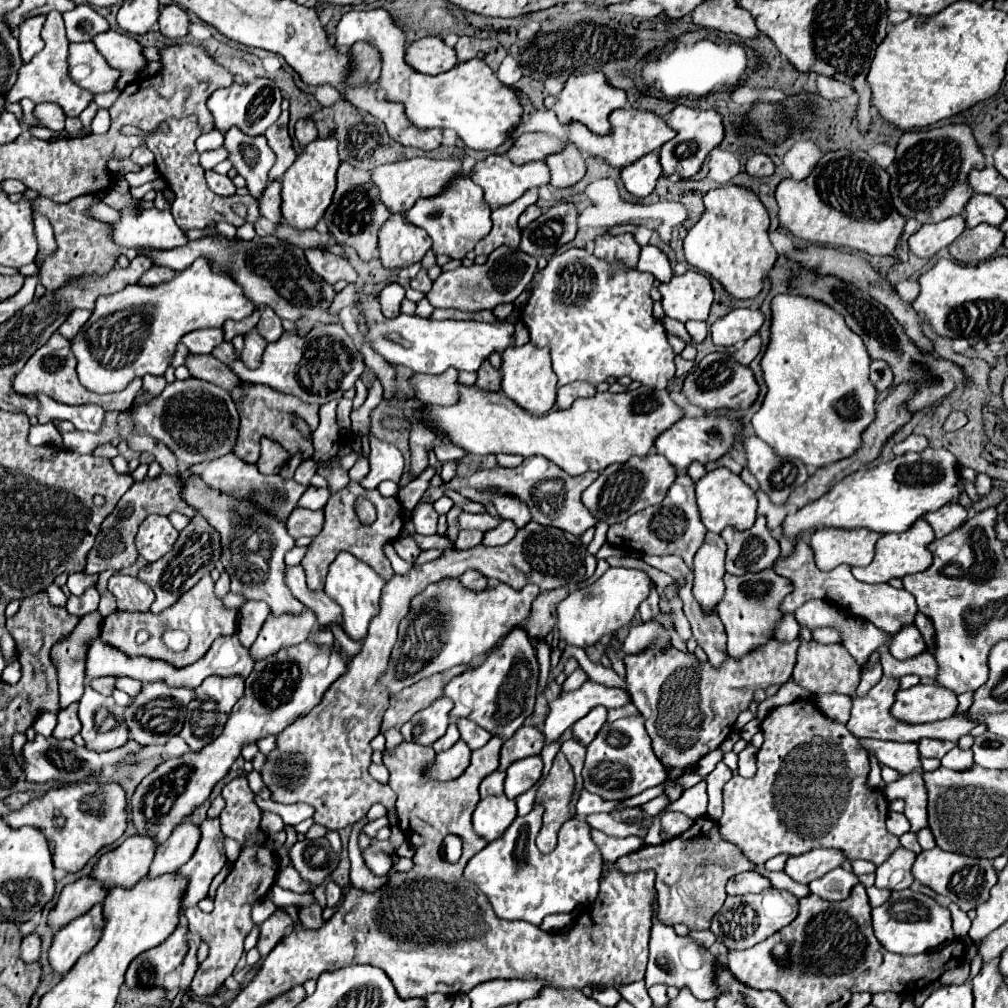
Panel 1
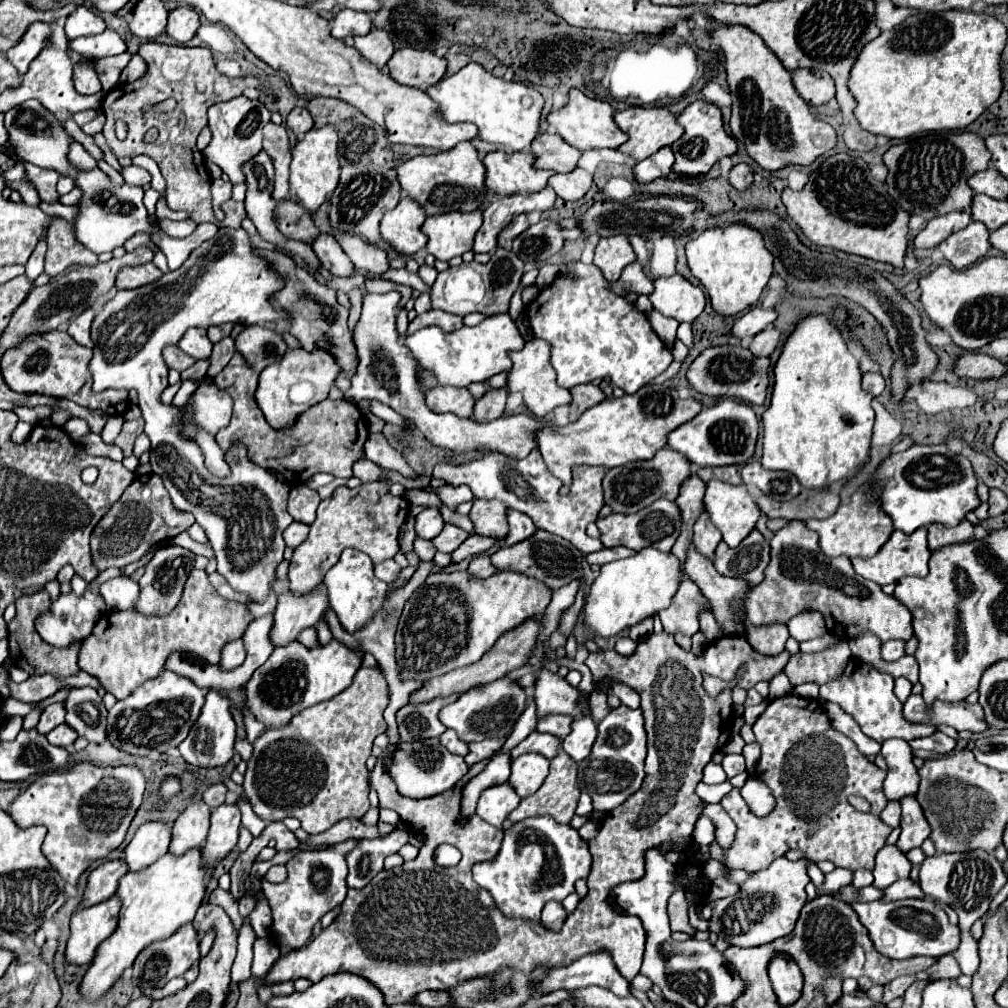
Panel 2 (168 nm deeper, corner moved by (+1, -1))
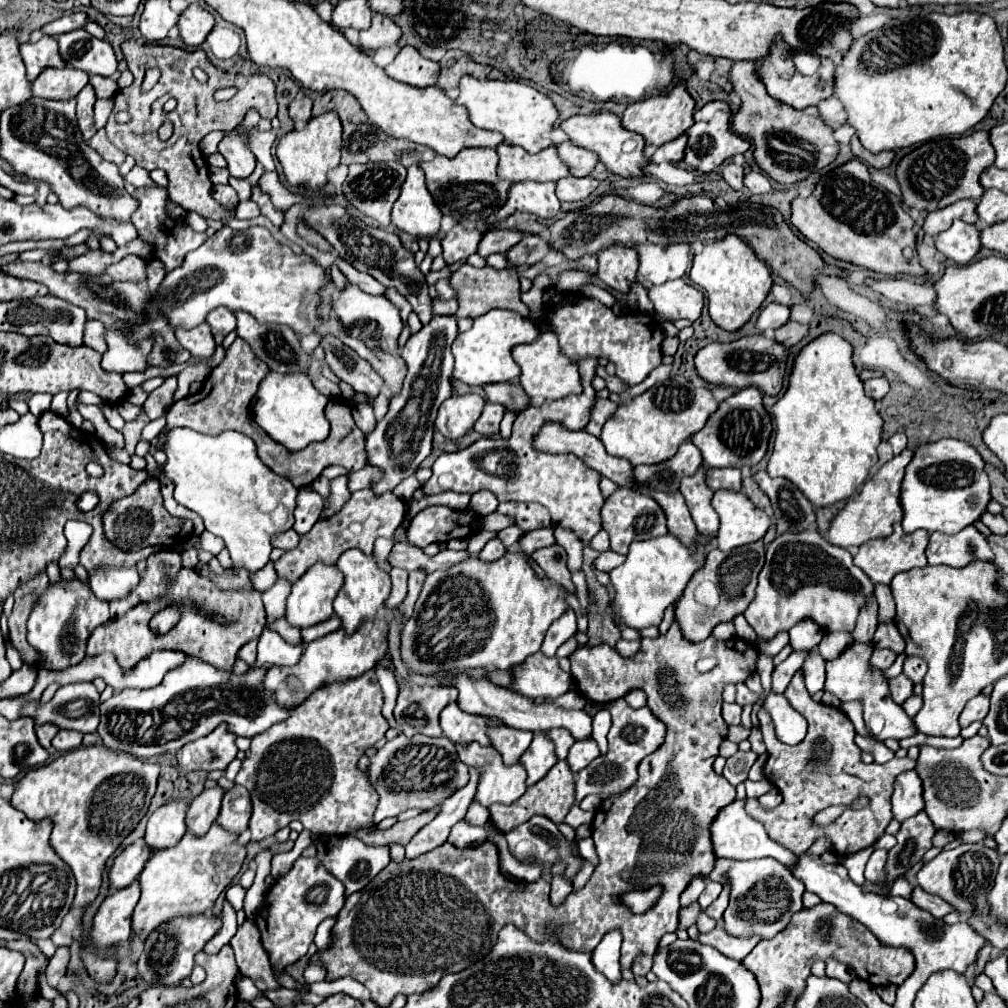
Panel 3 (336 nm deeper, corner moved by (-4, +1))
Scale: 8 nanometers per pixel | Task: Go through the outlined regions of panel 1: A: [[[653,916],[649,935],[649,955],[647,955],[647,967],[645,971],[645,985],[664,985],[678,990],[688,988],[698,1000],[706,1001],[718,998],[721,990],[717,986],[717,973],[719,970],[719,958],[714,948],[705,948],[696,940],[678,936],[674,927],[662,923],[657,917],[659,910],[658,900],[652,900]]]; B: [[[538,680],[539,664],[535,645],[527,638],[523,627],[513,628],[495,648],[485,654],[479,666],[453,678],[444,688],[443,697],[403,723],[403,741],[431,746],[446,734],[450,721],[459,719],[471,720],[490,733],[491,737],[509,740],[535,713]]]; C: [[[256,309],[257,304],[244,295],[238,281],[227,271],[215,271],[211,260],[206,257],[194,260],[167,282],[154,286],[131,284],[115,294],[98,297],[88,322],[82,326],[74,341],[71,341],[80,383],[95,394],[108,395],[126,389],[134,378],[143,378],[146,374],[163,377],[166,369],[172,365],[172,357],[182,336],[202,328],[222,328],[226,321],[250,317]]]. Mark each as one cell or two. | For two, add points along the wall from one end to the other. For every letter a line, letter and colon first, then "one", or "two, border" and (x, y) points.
A: one
B: two, border (443, 697), (447, 696), (453, 702), (453, 706), (448, 713), (450, 720)
C: one

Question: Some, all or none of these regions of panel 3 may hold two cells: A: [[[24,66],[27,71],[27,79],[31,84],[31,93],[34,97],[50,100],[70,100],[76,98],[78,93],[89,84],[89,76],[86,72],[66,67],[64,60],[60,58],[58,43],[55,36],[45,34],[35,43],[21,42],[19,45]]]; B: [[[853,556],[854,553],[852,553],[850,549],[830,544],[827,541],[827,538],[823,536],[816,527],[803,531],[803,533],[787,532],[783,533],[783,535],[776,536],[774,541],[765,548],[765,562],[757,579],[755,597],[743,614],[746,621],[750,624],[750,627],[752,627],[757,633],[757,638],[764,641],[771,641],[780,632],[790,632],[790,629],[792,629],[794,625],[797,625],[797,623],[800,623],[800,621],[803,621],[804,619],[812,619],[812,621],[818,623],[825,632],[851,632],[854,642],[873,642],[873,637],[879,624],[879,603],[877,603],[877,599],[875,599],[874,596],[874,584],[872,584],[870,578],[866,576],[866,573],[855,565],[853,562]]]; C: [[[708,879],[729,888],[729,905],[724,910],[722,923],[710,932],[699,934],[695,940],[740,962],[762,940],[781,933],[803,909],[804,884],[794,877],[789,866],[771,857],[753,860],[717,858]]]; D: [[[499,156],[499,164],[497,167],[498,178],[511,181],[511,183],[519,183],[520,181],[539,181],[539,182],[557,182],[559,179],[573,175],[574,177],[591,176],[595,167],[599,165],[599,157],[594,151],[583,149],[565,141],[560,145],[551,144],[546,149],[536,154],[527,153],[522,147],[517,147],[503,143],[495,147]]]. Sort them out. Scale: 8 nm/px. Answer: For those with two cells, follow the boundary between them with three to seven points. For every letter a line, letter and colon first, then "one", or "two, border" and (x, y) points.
A: two, border (64, 66), (45, 68), (31, 83)
B: two, border (873, 596), (861, 607), (852, 631)
C: two, border (721, 923), (730, 934), (736, 936), (758, 935), (763, 939)
D: two, border (557, 145), (557, 154), (571, 174)

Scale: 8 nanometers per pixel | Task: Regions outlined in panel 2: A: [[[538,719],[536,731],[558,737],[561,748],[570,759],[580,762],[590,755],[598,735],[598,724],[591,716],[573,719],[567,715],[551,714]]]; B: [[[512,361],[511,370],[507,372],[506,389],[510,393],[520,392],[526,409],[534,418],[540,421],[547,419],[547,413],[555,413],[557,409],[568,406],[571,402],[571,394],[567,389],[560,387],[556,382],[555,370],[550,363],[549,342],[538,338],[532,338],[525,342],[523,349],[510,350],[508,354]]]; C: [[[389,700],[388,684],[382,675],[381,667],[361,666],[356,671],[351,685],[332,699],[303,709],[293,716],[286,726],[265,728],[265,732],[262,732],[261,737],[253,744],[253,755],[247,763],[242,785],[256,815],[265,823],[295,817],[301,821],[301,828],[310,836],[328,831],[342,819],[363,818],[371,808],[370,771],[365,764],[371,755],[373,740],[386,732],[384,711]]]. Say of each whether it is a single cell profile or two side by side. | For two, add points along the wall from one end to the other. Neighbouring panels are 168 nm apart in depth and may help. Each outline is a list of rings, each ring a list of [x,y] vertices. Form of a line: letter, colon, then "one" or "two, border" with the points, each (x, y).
A: two, border (574, 719), (569, 726), (570, 731), (561, 741)
B: one
C: one

